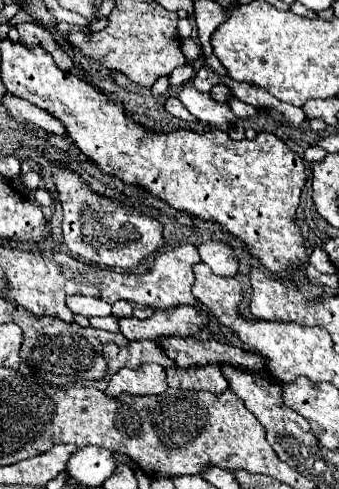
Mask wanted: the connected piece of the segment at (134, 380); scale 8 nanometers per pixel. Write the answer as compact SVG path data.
M143 365L139 369L129 369L123 367L115 375L111 375L109 387L105 389L107 395L121 395L121 393L131 393L131 395L157 395L167 389L165 383L165 369L159 365Z

